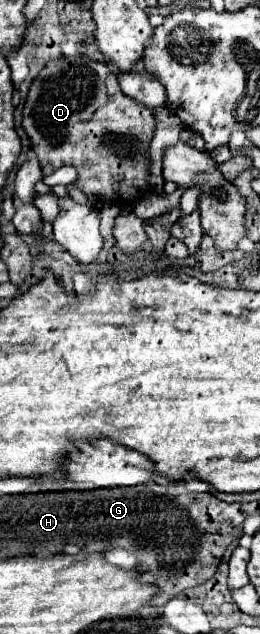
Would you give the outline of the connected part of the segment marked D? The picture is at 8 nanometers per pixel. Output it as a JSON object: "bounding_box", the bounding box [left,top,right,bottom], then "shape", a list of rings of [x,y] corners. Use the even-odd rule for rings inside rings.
{"bounding_box":[23,56,155,206],"shape":[[[83,56],[51,60],[31,84],[23,110],[23,128],[31,140],[45,176],[53,174],[53,170],[65,164],[75,166],[79,174],[79,178],[73,182],[75,188],[87,196],[93,196],[95,200],[113,202],[117,206],[131,206],[151,190],[149,144],[155,132],[155,116],[149,108],[133,98],[127,98],[119,90],[117,74],[105,62],[95,62],[93,58]]]}

